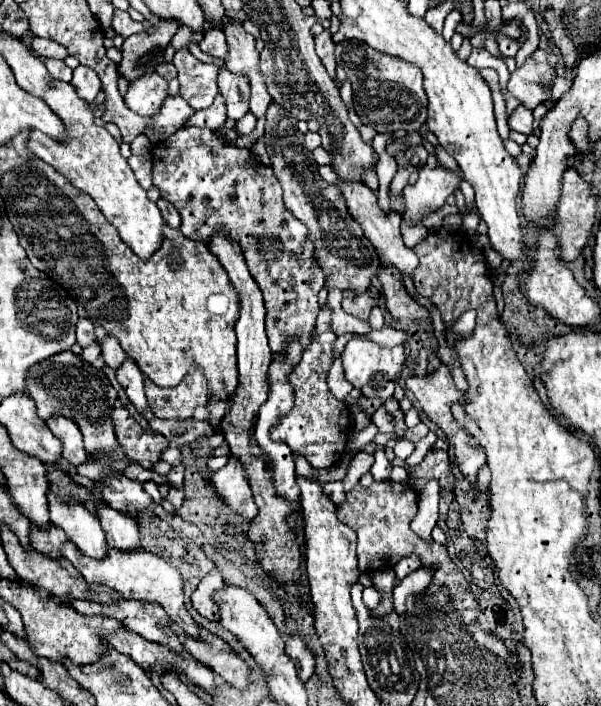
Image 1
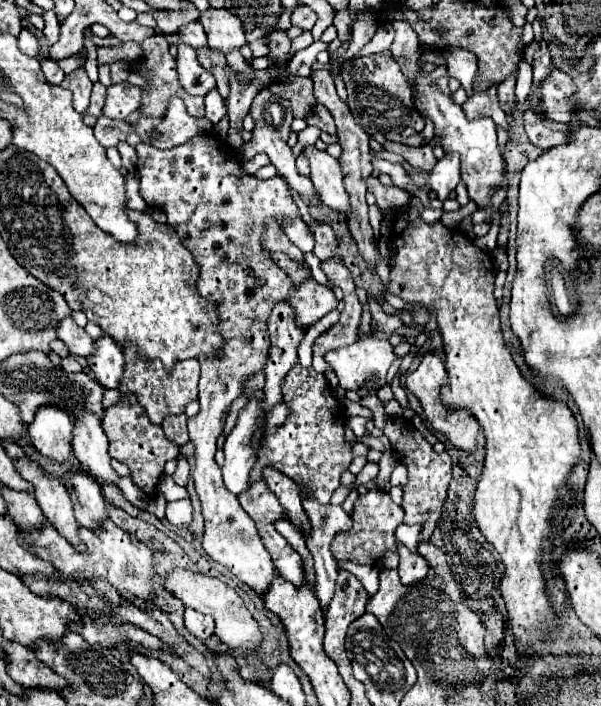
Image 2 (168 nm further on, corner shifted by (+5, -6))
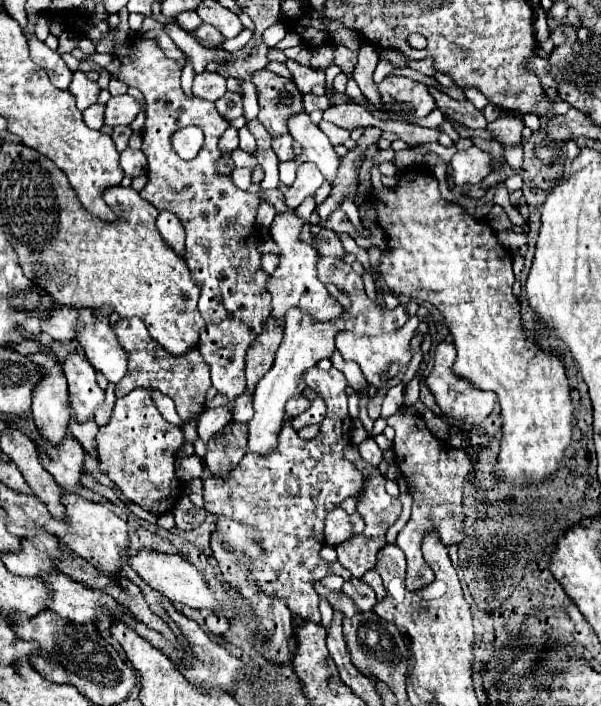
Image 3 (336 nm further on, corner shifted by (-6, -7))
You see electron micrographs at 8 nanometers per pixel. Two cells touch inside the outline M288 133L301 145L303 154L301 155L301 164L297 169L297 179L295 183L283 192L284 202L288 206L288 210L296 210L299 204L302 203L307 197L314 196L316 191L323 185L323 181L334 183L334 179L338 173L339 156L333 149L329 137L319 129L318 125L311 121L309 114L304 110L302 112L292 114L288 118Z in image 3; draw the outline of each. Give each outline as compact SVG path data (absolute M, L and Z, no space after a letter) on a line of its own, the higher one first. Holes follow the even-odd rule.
M304 110L292 114L288 118L288 133L303 147L301 161L317 165L326 181L334 183L341 164L339 163L340 157L333 149L329 137L311 121L309 114Z
M301 161L296 174L295 183L282 193L288 210L296 210L307 197L314 196L326 180L317 165L311 162Z

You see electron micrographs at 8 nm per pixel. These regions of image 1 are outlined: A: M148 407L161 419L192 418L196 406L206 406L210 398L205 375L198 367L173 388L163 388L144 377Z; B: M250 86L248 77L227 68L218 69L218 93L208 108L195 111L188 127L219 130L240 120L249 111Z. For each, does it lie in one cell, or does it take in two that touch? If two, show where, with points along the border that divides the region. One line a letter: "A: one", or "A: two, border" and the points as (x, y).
A: one
B: two, border (218, 93), (224, 99), (225, 113), (229, 122)

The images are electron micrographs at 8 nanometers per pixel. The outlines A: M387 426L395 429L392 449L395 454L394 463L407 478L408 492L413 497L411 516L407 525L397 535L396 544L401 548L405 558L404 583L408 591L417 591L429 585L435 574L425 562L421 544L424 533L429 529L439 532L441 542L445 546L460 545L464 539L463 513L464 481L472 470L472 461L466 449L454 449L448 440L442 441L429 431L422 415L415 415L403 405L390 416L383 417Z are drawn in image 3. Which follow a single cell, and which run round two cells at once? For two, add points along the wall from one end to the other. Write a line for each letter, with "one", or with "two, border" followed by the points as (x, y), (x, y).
A: one

